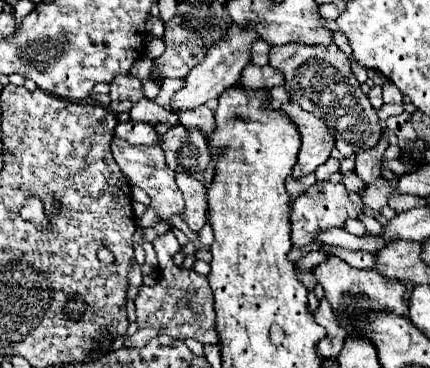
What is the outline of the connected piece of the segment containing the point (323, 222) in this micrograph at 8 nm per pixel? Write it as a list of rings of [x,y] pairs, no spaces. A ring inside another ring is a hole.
[[[323,180],[323,182],[315,182],[305,194],[301,194],[293,206],[291,206],[291,242],[293,246],[307,246],[313,242],[313,236],[319,232],[319,230],[325,230],[325,228],[343,228],[345,220],[347,218],[357,218],[359,212],[363,210],[363,204],[361,204],[361,198],[359,194],[355,192],[347,192],[345,186],[341,186],[341,182],[329,182],[329,180]]]

